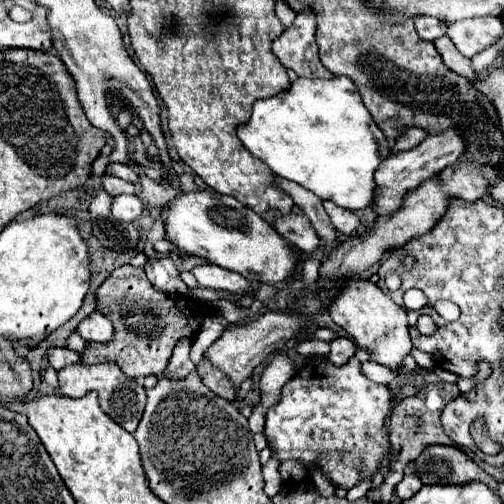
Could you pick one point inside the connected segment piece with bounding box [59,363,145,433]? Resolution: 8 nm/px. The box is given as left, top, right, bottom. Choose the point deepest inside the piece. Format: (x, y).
(123, 399)

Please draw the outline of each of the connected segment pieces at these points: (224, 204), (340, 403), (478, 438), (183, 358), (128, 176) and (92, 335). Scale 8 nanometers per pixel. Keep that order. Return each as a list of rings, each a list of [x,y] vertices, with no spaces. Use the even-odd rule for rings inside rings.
[[[195,191],[175,197],[165,209],[165,237],[189,255],[197,255],[249,281],[277,285],[289,281],[297,269],[297,257],[271,223],[237,199],[215,191]]]
[[[313,357],[303,365],[301,375],[287,381],[283,387],[281,401],[267,411],[265,421],[265,435],[269,445],[273,445],[279,453],[279,459],[297,459],[305,465],[319,465],[321,471],[331,479],[335,487],[351,489],[361,475],[373,477],[377,469],[385,469],[389,459],[389,437],[383,427],[387,413],[391,411],[391,391],[385,385],[369,381],[365,375],[361,375],[361,363],[351,357],[347,365],[335,367],[327,361],[327,357]]]
[[[482,420],[475,421],[471,426],[470,432],[477,447],[485,454],[495,455],[501,451],[501,444],[494,442],[489,437]]]
[[[181,339],[175,349],[173,349],[173,355],[169,359],[169,365],[165,369],[165,377],[177,381],[181,377],[187,377],[191,371],[195,371],[195,365],[193,361],[189,361],[189,349],[191,349],[191,341],[189,339]]]
[[[109,163],[109,165],[107,165],[107,175],[119,177],[119,179],[125,179],[125,181],[131,181],[131,183],[139,181],[137,173],[133,173],[133,169],[129,169],[129,167],[123,165],[123,163]]]
[[[91,313],[87,319],[81,321],[77,333],[85,341],[95,341],[95,343],[109,343],[113,339],[113,325],[111,321],[101,315],[101,313]]]

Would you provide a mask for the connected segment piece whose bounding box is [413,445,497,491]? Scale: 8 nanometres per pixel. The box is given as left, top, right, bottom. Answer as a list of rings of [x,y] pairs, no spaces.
[[[429,445],[413,463],[413,473],[425,485],[463,485],[469,481],[483,481],[491,491],[497,491],[497,481],[473,463],[461,449],[451,445]]]

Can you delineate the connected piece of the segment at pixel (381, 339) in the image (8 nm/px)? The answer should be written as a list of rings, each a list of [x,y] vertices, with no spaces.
[[[361,279],[347,281],[345,287],[329,305],[329,315],[341,329],[347,331],[347,335],[357,343],[359,349],[369,353],[371,361],[381,363],[389,369],[401,371],[403,359],[411,353],[407,315],[405,315],[405,309],[395,305],[393,299],[385,295],[377,285]]]

